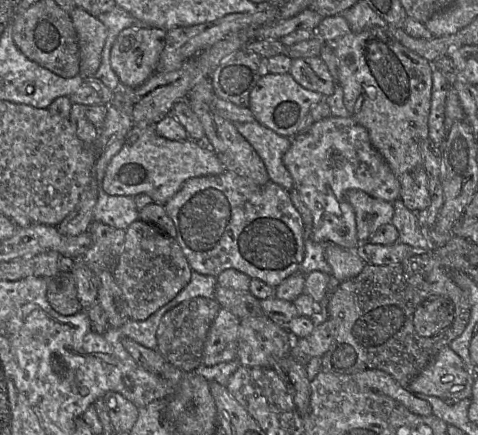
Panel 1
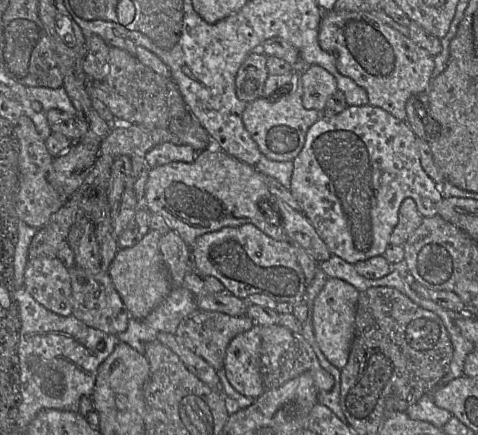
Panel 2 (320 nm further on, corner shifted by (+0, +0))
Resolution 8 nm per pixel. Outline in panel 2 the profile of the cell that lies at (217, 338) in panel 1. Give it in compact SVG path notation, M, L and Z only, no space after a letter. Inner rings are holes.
M260 326L234 337L227 349L223 370L232 387L240 394L257 398L265 390L261 376Z

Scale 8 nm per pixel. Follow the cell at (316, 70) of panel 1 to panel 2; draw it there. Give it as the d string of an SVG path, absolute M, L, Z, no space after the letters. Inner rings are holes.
M319 65L306 66L301 74L301 80L302 104L307 109L322 112L327 99L338 90L335 77Z

